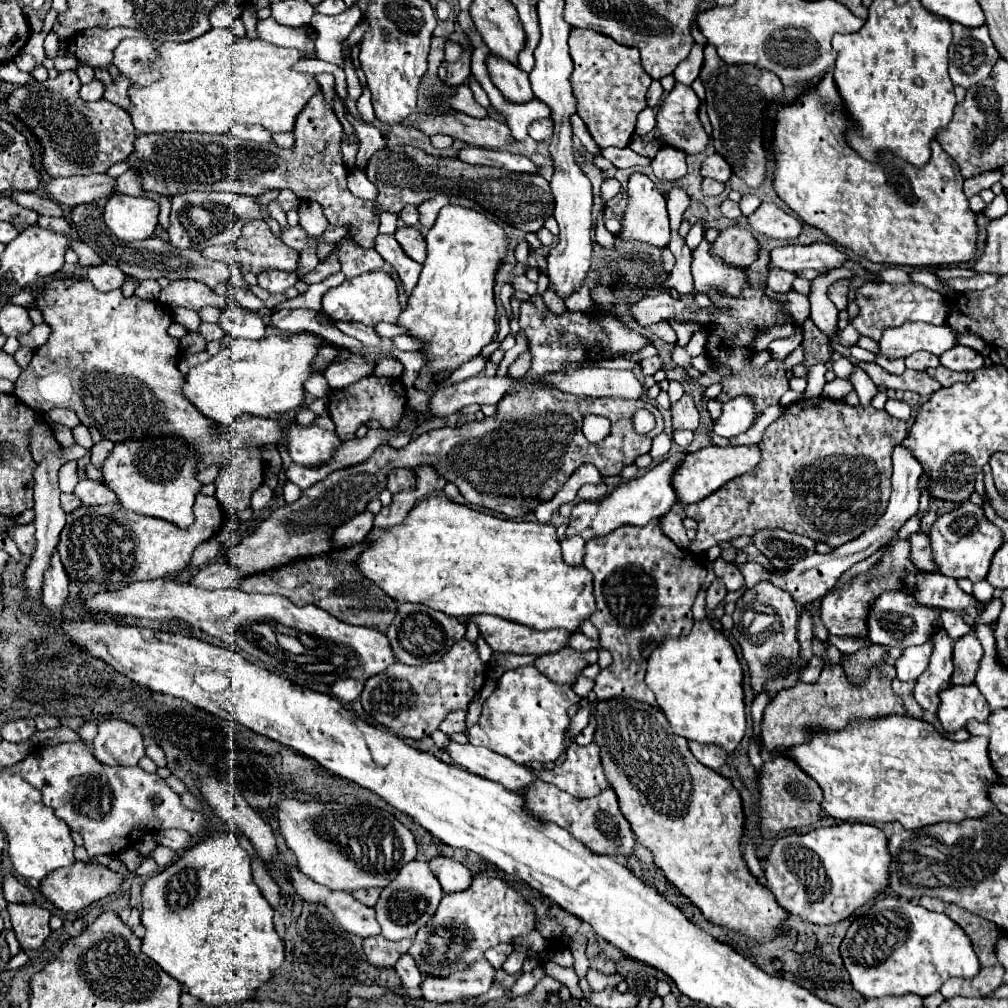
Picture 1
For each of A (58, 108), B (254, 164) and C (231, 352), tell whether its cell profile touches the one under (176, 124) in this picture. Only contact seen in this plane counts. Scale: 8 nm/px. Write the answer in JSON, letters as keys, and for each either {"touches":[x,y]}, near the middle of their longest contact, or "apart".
{"A":{"touches":[132,122]},"B":{"touches":[184,131]},"C":"apart"}

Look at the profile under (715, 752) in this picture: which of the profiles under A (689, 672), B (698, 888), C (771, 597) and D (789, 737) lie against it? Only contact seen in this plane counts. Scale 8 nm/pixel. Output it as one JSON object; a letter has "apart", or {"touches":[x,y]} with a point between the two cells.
{"A":{"touches":[710,744]},"B":{"touches":[698,760]},"C":"apart","D":"apart"}

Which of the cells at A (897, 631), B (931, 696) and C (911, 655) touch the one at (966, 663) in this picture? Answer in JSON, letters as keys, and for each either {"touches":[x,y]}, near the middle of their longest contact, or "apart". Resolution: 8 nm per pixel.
{"A":"apart","B":{"touches":[952,663]},"C":"apart"}

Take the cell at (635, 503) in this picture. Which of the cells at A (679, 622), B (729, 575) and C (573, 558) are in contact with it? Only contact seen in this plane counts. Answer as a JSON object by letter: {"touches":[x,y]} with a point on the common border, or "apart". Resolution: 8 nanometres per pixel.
{"A":{"touches":[623,525]},"B":"apart","C":{"touches":[576,535]}}

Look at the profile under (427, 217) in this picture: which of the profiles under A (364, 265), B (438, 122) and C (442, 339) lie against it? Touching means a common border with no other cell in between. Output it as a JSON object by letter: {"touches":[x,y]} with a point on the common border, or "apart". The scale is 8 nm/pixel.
{"A":"apart","B":"apart","C":{"touches":[437,214]}}

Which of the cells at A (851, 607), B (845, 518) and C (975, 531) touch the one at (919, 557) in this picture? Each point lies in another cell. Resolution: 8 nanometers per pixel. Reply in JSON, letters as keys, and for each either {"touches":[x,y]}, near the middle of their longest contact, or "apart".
{"A":{"touches":[909,555]},"B":"apart","C":{"touches":[931,552]}}

